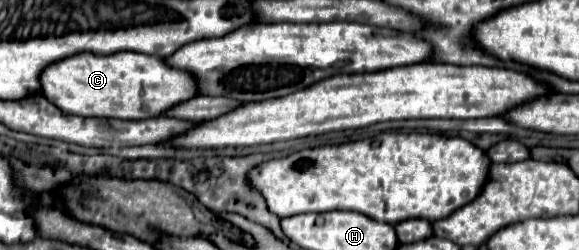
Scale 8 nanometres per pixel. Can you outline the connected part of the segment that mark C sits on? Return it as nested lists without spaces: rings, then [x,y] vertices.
[[[116,52],[110,56],[98,54],[76,54],[72,58],[60,60],[48,66],[42,72],[42,92],[44,96],[56,104],[62,112],[72,112],[76,116],[94,116],[94,118],[120,118],[120,120],[144,120],[156,118],[164,108],[172,108],[172,104],[180,104],[180,100],[190,100],[196,96],[196,80],[188,76],[188,72],[180,68],[172,68],[160,56],[134,54],[134,52]]]

